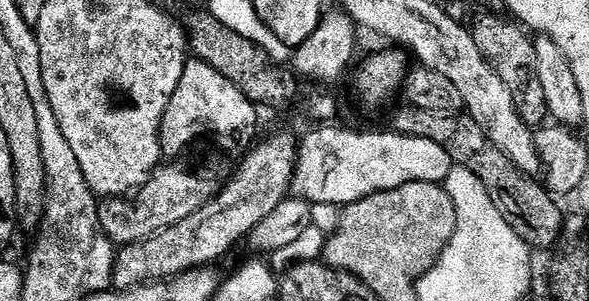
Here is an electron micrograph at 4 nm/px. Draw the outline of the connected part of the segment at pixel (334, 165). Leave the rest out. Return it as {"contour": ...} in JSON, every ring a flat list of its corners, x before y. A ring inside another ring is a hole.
{"contour":[[321,124,304,139,300,139,297,147,297,167,293,173,292,193,304,202,317,206,337,206,344,208,363,200,372,194,387,192,412,182,444,183,445,177,453,171,455,163,435,140,417,138,413,134,372,134,367,130,361,133,357,130,344,130,338,124]]}

